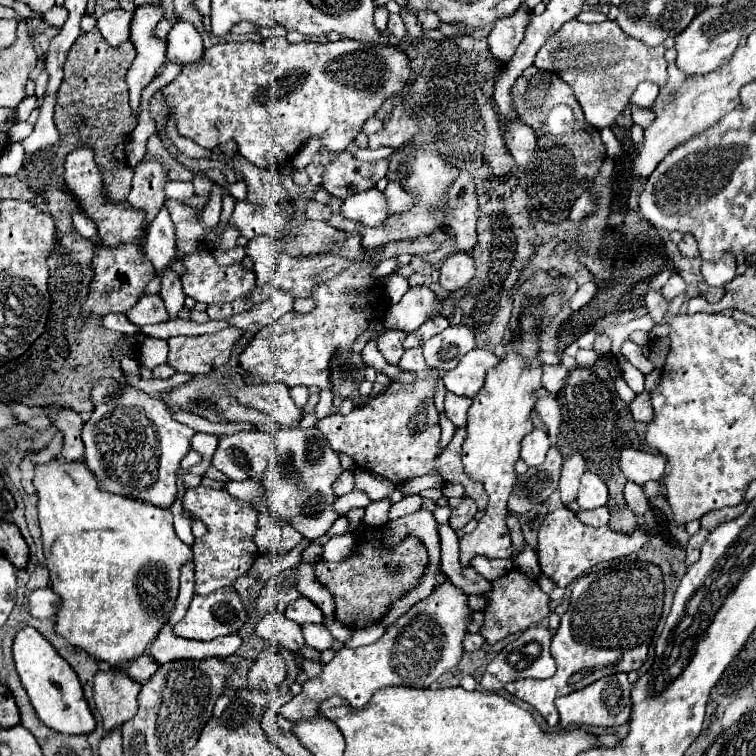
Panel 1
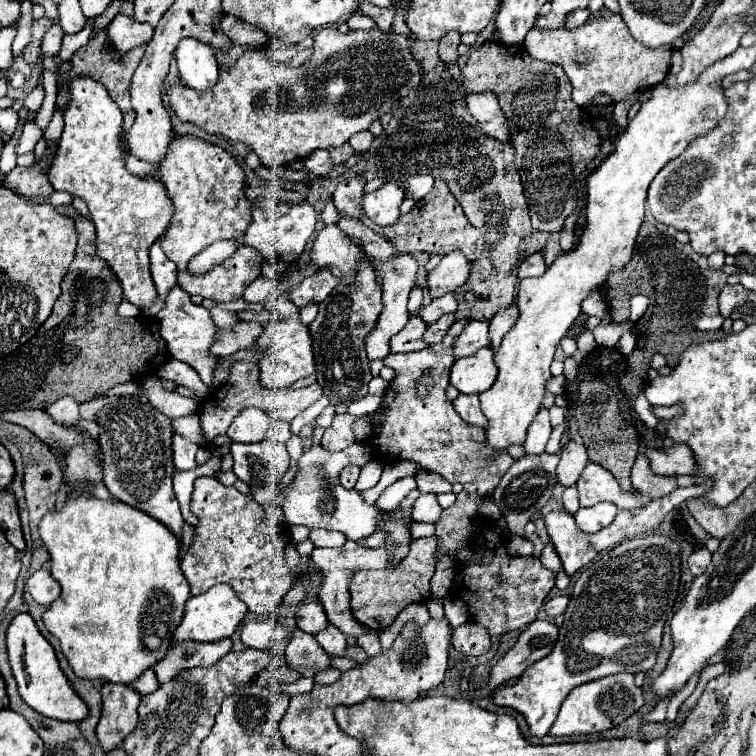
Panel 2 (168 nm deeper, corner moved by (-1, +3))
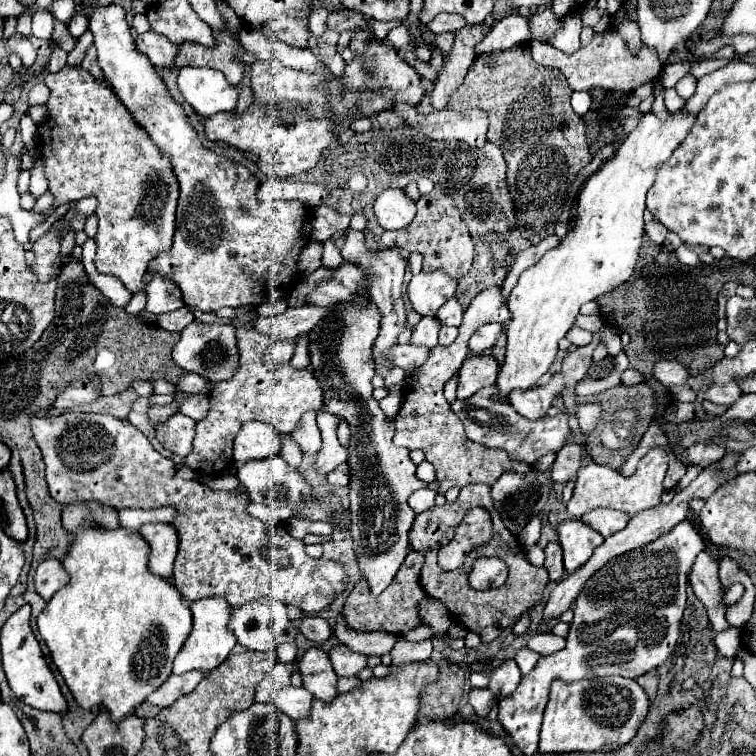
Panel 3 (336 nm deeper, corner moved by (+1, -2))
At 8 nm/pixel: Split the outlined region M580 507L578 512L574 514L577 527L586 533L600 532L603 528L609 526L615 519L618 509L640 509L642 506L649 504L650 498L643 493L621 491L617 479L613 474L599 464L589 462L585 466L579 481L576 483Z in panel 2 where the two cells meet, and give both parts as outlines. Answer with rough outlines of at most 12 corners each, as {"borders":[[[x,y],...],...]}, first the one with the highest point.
{"borders":[[[589,462],[576,483],[581,508],[609,502],[617,509],[649,504],[621,491],[613,474]],[[609,502],[579,508],[577,527],[600,532],[615,519],[618,509]]]}

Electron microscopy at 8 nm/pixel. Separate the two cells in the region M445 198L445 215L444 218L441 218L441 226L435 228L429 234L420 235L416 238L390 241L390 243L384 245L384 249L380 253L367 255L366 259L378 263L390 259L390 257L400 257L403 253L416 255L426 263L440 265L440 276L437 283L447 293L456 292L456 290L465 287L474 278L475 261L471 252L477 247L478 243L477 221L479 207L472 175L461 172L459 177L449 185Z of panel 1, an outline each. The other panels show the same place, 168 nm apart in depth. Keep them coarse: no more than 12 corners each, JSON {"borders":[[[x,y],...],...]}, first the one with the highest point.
{"borders":[[[461,172],[445,194],[441,226],[390,241],[382,262],[403,253],[440,265],[477,247],[479,207],[472,175]],[[453,253],[440,264],[447,293],[474,278],[471,253]]]}

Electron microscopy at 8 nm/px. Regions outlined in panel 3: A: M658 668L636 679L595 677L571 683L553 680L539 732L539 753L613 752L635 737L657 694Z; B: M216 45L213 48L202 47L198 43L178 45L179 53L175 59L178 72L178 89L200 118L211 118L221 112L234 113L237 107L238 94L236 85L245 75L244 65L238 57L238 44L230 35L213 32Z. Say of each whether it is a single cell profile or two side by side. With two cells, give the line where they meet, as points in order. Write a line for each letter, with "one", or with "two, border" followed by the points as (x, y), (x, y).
A: two, border (634, 679), (646, 694), (649, 704)
B: two, border (177, 69), (180, 66), (186, 65), (216, 68), (234, 86)

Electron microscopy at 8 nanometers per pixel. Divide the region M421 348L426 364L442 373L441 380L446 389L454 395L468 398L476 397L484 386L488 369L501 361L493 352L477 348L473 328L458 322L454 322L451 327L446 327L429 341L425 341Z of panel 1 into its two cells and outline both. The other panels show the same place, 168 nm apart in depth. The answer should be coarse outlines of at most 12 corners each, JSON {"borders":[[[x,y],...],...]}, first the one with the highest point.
{"borders":[[[453,326],[425,341],[426,364],[443,373],[477,348],[473,328]],[[475,348],[441,380],[450,393],[474,398],[500,361]]]}

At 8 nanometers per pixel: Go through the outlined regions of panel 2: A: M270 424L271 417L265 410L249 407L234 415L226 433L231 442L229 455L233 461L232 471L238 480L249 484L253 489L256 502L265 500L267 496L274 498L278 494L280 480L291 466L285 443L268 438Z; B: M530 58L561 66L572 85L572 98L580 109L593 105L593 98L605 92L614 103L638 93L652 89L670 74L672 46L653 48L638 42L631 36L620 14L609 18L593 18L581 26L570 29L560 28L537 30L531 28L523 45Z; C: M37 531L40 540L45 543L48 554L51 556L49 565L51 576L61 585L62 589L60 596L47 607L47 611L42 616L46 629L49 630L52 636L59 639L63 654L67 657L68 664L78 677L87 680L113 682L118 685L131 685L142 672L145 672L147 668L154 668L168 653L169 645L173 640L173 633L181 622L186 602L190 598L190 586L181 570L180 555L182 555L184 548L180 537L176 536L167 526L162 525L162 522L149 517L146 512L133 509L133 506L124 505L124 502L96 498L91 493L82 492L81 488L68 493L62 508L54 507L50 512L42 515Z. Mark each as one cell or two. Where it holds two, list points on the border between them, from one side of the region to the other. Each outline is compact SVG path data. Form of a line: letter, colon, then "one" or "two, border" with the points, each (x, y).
A: two, border (267, 437), (256, 442), (244, 443), (234, 441), (231, 443)
B: one
C: one

